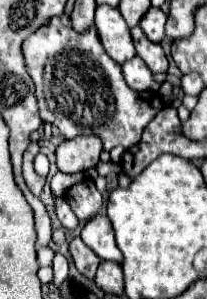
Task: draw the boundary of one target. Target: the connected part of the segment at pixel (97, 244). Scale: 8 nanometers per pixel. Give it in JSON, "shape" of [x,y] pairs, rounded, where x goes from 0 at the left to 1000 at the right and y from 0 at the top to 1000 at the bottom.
{"shape":[[[459,719],[430,732],[391,773],[391,799],[440,826],[488,866],[585,880],[594,853],[546,799],[546,759],[507,719]]]}

